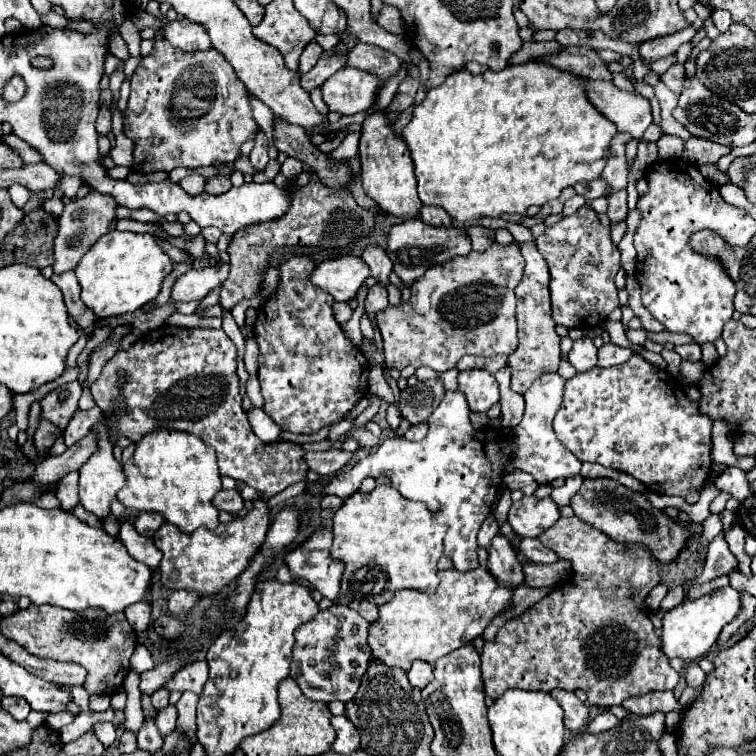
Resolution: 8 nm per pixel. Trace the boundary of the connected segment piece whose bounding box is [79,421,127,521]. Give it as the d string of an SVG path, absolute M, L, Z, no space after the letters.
M103 421L93 429L101 433L99 451L79 469L79 499L89 513L103 521L111 515L111 501L117 497L117 491L127 485L127 481L121 463L117 463L111 453L113 445L105 435Z

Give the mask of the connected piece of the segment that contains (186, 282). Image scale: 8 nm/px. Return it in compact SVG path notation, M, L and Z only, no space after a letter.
M221 263L215 267L191 269L183 277L177 279L171 291L173 301L201 301L209 291L223 285L229 275L229 263Z

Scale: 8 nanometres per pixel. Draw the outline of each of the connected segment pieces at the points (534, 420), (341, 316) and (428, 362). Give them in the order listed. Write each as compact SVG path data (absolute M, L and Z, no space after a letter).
M547 373L541 375L539 379L533 381L533 385L529 387L529 391L525 393L525 415L521 419L521 423L513 429L499 429L499 433L495 429L475 429L469 421L469 403L463 397L461 391L445 391L445 397L441 401L441 405L431 413L429 417L429 433L425 435L425 439L421 441L407 441L405 437L387 437L377 451L369 453L365 459L361 459L357 465L353 465L347 471L339 471L331 483L325 487L325 493L329 495L337 495L341 499L351 497L361 481L365 477L389 477L391 485L405 497L411 501L421 501L427 505L427 509L443 519L447 523L447 535L445 535L445 557L449 557L453 561L453 567L457 571L473 571L479 567L479 559L477 559L477 533L481 523L485 521L485 517L491 513L495 499L499 497L501 485L503 485L503 477L507 473L507 467L525 471L529 475L535 477L537 483L551 483L553 479L567 479L571 475L577 475L581 471L581 461L575 459L575 455L571 455L571 451L567 451L555 437L553 433L553 417L561 405L561 397L563 397L563 387L565 387L565 377L561 377L559 373Z
M333 303L333 315L337 319L337 323L345 323L351 317L353 309L349 307L349 303Z
M497 241L487 249L487 251L471 251L469 255L465 257L455 257L443 265L435 265L435 267L429 267L429 271L419 277L413 285L411 285L411 299L409 303L403 303L401 307L387 307L383 311L379 311L375 315L375 321L377 321L377 327L381 331L381 337L383 337L383 351L385 351L385 363L387 367L405 367L405 365L413 365L413 367L431 367L435 371L447 371L451 367L455 367L455 363L463 357L463 355L481 355L481 357L493 357L493 355L511 355L517 347L517 319L515 319L515 287L519 285L521 277L523 277L523 255L521 255L521 249L519 245L515 245L515 241L511 245L499 245Z

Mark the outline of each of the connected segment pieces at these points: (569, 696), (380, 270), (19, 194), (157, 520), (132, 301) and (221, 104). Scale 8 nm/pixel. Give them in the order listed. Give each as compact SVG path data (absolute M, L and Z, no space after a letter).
M553 689L551 697L563 707L565 711L565 729L569 729L571 733L581 731L587 725L589 719L589 709L585 703L581 703L575 693L571 691L563 691L563 689Z
M367 247L363 251L363 261L367 263L367 267L371 271L371 277L377 279L379 285L389 287L389 275L391 275L393 263L387 257L387 253L381 247Z
M13 185L13 187L9 187L9 195L11 195L11 201L13 201L13 205L17 205L17 207L23 207L25 203L27 203L27 199L29 199L29 189L25 189L23 185Z
M139 513L137 519L135 519L135 529L139 535L145 535L145 537L153 537L155 531L165 523L165 519L159 515L159 513Z
M109 231L87 255L77 263L75 273L81 285L81 301L101 319L137 311L159 295L165 275L173 269L167 253L153 241L151 235L129 231Z
M157 41L153 51L141 59L139 67L135 69L133 73L133 79L131 79L131 95L129 95L129 103L127 103L127 111L125 111L125 117L123 117L123 133L135 141L135 151L133 151L133 165L131 165L131 171L133 173L141 173L141 175L147 175L147 173L155 173L155 171L173 171L175 167L185 167L185 169L201 169L201 167L209 167L209 165L215 165L215 161L221 161L221 163L233 163L237 157L239 157L239 147L253 139L255 137L255 131L259 129L259 125L253 121L253 115L251 115L251 107L247 103L247 89L243 87L243 83L239 83L233 67L223 59L223 55L219 55L219 51L215 49L207 49L207 51L199 51L199 53L183 53L183 51L175 51L175 47L169 47L167 41Z

